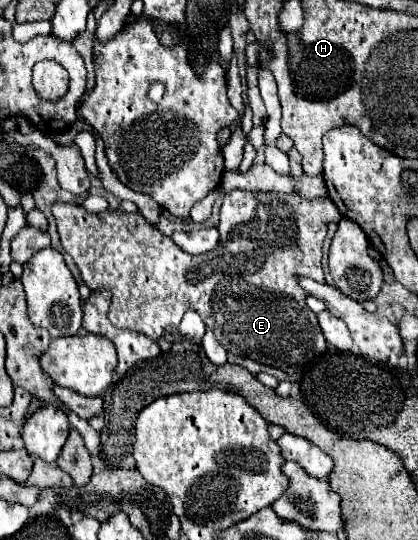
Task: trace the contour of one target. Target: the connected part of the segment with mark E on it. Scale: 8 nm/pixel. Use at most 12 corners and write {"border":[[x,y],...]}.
{"border":[[234,190],[218,246],[54,202],[108,320],[156,342],[196,310],[230,354],[300,372],[330,196]]}

